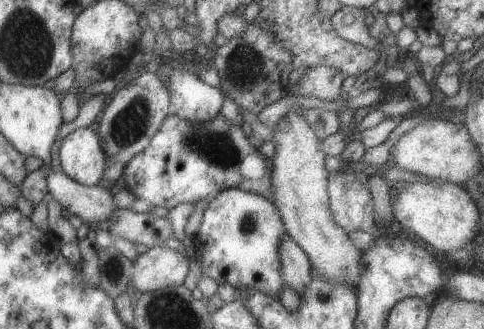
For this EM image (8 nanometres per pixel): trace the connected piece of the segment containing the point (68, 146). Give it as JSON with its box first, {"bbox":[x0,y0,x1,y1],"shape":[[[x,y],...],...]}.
{"bbox":[59,126,106,186],"shape":[[[93,126],[68,133],[59,146],[61,170],[76,183],[96,186],[103,183],[106,155]]]}

